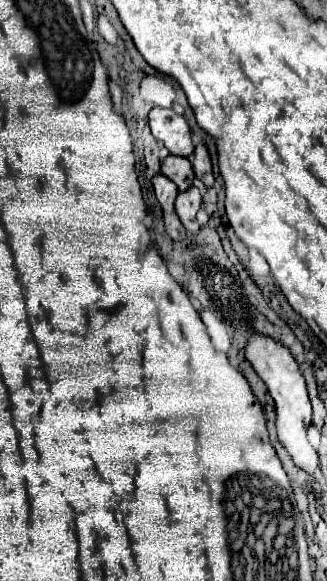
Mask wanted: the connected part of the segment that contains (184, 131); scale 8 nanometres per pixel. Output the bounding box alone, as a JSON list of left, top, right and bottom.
[149,107,193,157]

